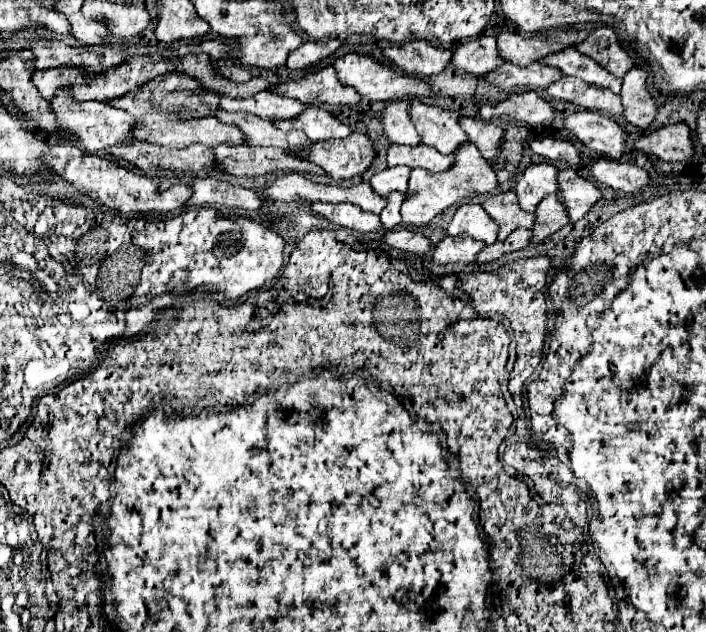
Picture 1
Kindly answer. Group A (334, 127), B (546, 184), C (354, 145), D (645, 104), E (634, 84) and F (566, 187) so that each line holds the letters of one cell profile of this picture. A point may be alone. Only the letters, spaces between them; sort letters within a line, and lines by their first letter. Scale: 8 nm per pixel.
A
B
C
D E
F

